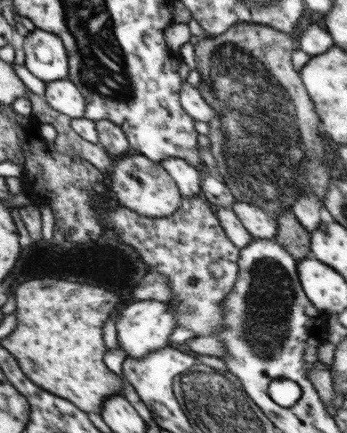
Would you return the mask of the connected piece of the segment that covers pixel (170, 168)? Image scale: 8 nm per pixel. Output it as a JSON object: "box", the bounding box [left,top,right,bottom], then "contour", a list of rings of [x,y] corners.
{"box":[160,158,206,200],"contour":[[[166,158],[160,162],[160,165],[175,181],[182,198],[206,200],[200,187],[203,173],[198,168],[191,166],[186,160],[178,158]]]}

